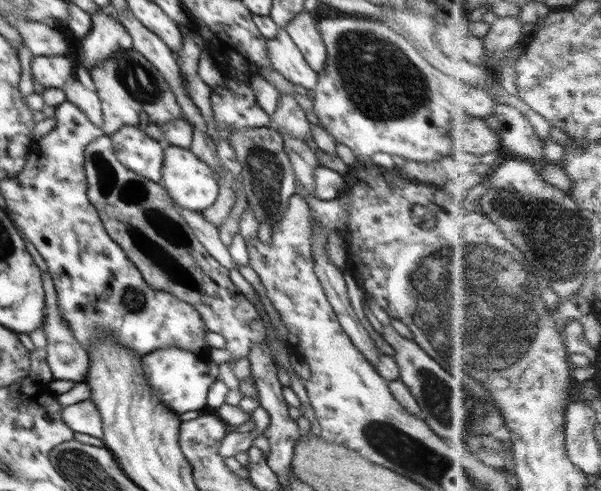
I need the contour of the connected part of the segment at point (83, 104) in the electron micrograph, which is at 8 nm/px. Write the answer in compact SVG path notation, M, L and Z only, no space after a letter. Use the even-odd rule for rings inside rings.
M74 75L65 83L63 90L70 103L81 109L92 124L104 131L104 115L102 115L101 99L96 90L87 89Z

